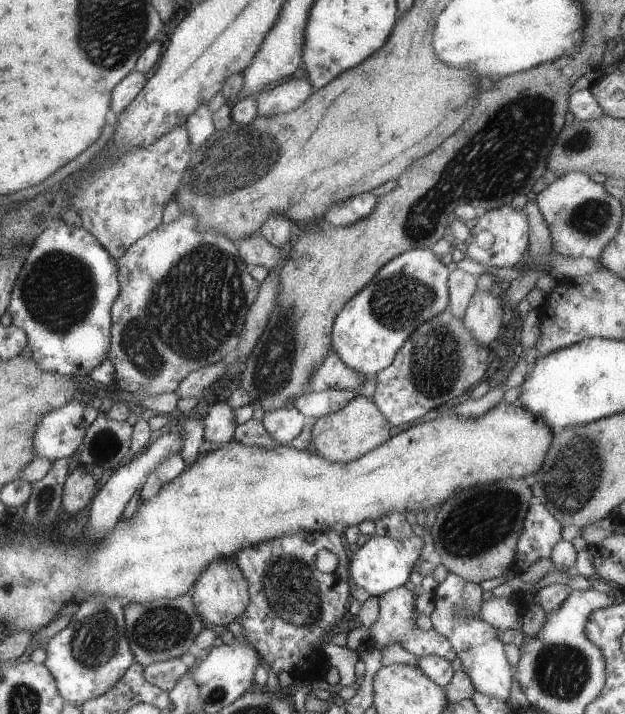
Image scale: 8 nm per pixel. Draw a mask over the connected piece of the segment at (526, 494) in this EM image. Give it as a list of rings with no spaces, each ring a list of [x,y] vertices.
[[[519,478],[459,490],[443,502],[432,520],[430,538],[446,572],[479,584],[483,580],[500,577],[509,569],[517,556],[516,542],[531,496],[529,486]]]

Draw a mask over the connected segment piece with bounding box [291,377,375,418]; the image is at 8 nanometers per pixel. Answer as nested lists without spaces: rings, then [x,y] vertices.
[[[367,377],[365,384],[357,390],[335,390],[325,389],[322,391],[301,392],[291,400],[291,405],[295,407],[304,417],[325,416],[326,414],[341,410],[351,398],[364,396],[369,401],[375,389],[374,377]]]

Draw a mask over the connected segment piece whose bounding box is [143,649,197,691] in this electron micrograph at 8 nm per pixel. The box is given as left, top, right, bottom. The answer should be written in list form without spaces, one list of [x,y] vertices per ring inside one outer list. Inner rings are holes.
[[[187,649],[185,654],[181,654],[181,656],[149,664],[143,668],[143,676],[149,684],[153,684],[161,690],[169,691],[181,678],[181,674],[189,670],[189,666],[193,664],[196,657],[196,652],[193,649]]]

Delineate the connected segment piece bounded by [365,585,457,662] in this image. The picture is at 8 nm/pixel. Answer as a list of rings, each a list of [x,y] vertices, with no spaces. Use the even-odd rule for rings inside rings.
[[[404,585],[379,594],[377,596],[377,602],[379,603],[377,618],[365,630],[365,634],[368,637],[366,644],[369,648],[381,649],[385,645],[397,642],[397,644],[400,644],[402,648],[415,657],[421,658],[421,656],[431,654],[431,656],[435,655],[439,656],[439,658],[445,658],[447,662],[452,661],[457,657],[457,654],[447,638],[437,634],[433,629],[427,631],[417,627],[417,624],[414,622],[414,599],[415,593],[407,590]]]

